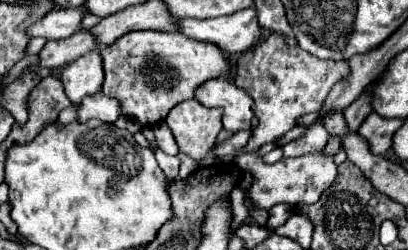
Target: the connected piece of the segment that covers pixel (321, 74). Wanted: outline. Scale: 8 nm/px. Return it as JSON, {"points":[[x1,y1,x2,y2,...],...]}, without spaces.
{"points":[[269,34,251,50,243,52,237,60,235,84,247,90,247,94,253,98,255,116,259,118,259,126,253,130,251,140,243,152,251,152,267,142,279,140,285,132,295,128,301,116,317,114,333,84,347,74,349,74,347,62,319,60,301,50,299,46,287,44,283,34]]}

